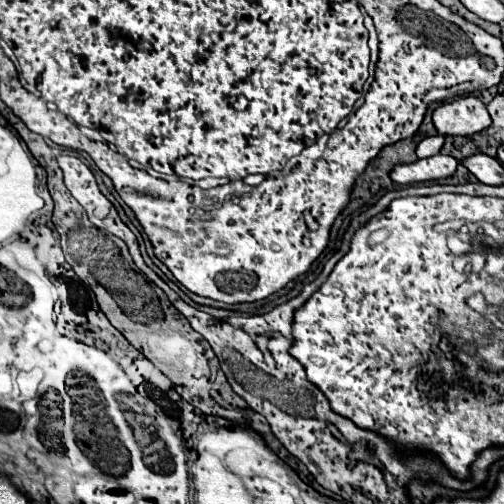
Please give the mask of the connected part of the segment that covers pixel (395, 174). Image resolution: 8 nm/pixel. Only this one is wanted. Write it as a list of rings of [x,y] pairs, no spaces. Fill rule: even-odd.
[[[435,154],[431,158],[417,160],[417,162],[411,162],[411,164],[397,164],[389,172],[389,176],[391,176],[393,182],[397,182],[401,186],[429,182],[429,180],[443,180],[443,178],[449,178],[449,176],[455,174],[457,164],[459,162],[451,156]]]

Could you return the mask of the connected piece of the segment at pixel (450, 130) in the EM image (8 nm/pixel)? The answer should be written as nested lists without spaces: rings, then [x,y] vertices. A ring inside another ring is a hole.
[[[465,96],[449,104],[441,104],[433,112],[433,126],[441,136],[471,136],[485,130],[491,116],[479,98]]]

